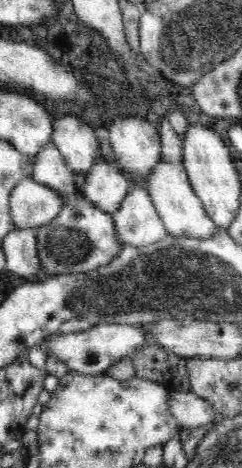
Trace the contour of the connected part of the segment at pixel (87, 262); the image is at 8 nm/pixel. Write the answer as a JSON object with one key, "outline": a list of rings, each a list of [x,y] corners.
{"outline":[[[73,195],[50,223],[37,228],[37,258],[51,274],[89,272],[109,264],[125,246],[117,238],[112,213],[101,211],[85,196]]]}

